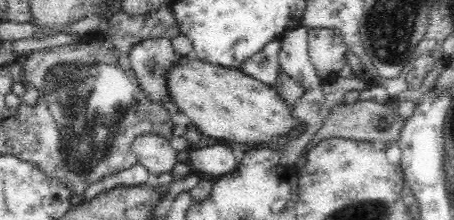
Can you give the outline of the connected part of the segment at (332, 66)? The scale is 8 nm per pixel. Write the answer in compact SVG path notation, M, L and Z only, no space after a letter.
M315 28L307 33L309 58L318 77L328 81L337 78L340 70L348 65L347 53L351 52L342 31Z

